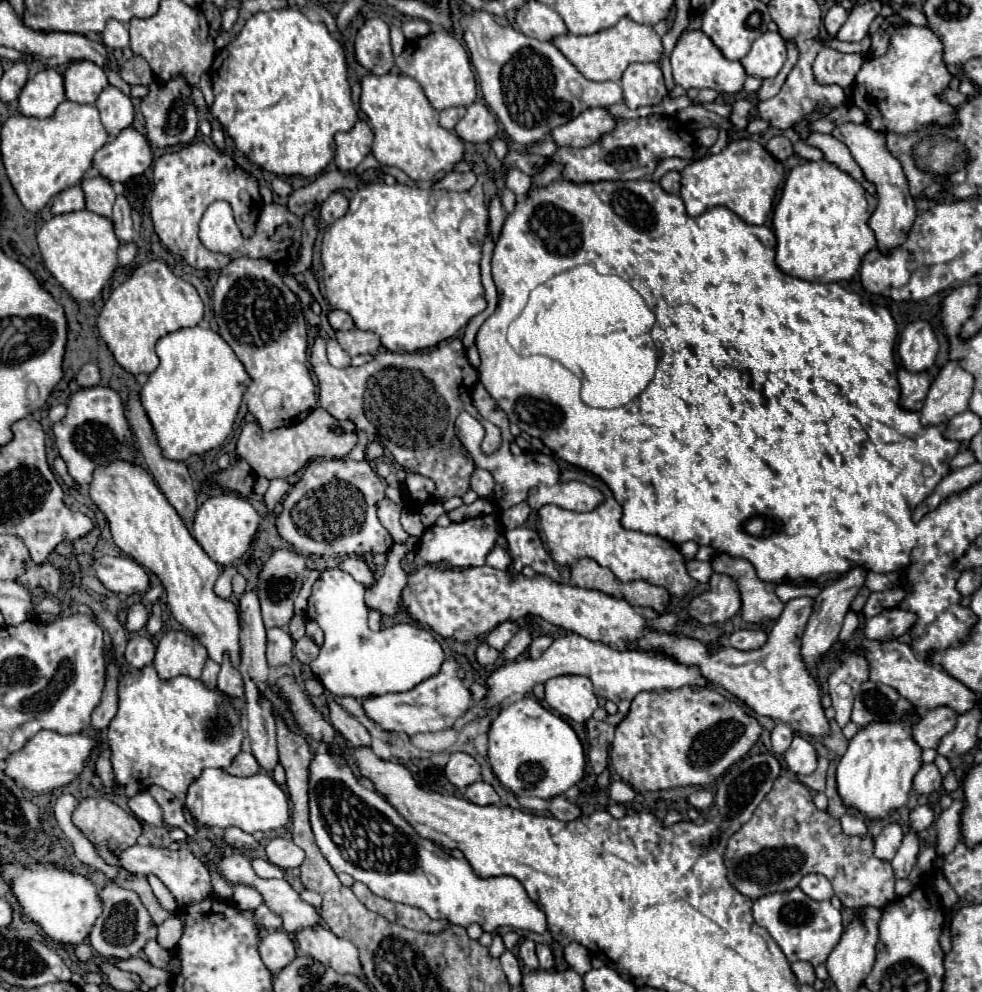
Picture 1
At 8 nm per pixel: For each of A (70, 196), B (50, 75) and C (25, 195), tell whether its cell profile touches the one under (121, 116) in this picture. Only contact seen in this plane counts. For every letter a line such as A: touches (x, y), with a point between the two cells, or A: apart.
A: apart
B: apart
C: touches (101, 122)

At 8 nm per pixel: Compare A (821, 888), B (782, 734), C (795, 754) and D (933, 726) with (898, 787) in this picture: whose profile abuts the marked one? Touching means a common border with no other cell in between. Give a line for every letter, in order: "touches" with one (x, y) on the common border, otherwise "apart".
A: apart
B: apart
C: apart
D: touches (912, 733)

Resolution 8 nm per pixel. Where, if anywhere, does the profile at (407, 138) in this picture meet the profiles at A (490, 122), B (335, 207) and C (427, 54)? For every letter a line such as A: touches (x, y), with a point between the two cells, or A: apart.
A: touches (458, 137)
B: apart
C: touches (421, 87)

